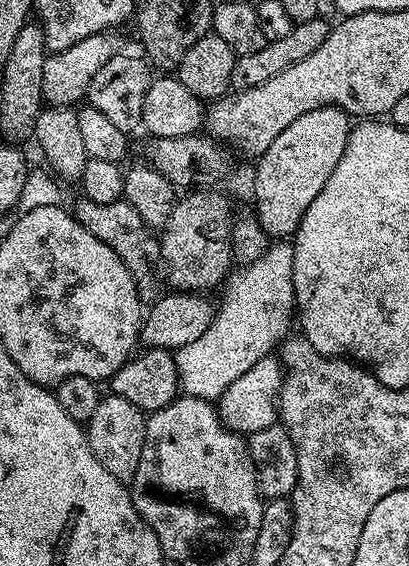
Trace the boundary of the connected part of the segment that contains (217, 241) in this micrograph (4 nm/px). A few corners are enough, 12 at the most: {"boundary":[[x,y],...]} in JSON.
{"boundary":[[194,189],[161,228],[173,290],[231,274],[231,200]]}

